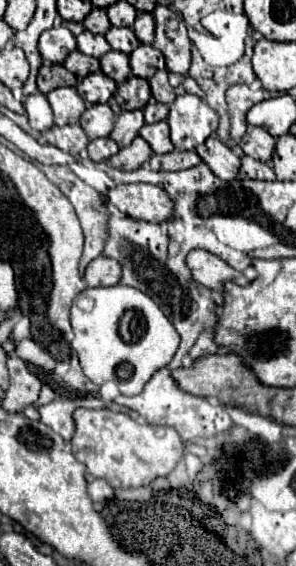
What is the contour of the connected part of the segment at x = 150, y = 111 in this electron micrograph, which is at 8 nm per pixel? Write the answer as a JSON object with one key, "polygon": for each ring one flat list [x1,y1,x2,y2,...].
{"polygon":[[154,98,146,104,146,108,144,108,144,116,146,116,146,122,148,124,154,124,154,122,160,122,160,120,164,120,166,116,168,116,168,106,166,104,160,104,160,102,156,102]]}

